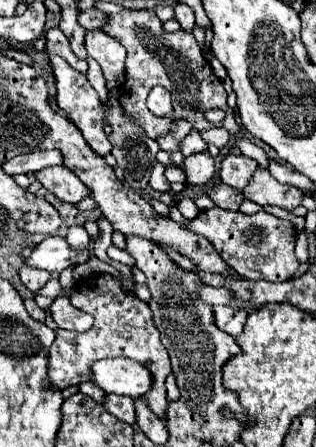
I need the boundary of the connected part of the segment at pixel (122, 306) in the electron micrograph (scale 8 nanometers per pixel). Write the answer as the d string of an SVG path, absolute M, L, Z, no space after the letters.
M102 275L102 277L106 279L106 287L98 287L96 283L86 283L86 285L80 285L78 291L74 291L70 303L80 311L86 311L88 315L92 315L94 325L84 333L61 328L56 330L56 341L52 343L50 355L48 355L48 381L52 383L54 389L62 391L64 387L92 381L92 371L90 371L92 363L106 357L130 357L150 369L154 377L154 385L144 397L150 409L160 419L164 419L166 407L168 407L164 379L170 373L170 357L160 341L160 333L154 327L152 311L136 295L122 291L120 281L116 277L110 277L110 275Z

